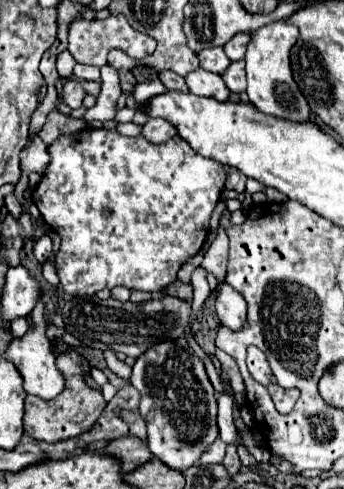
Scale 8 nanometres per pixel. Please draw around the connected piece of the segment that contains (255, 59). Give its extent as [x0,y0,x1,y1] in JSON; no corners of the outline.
[246,20,310,122]

